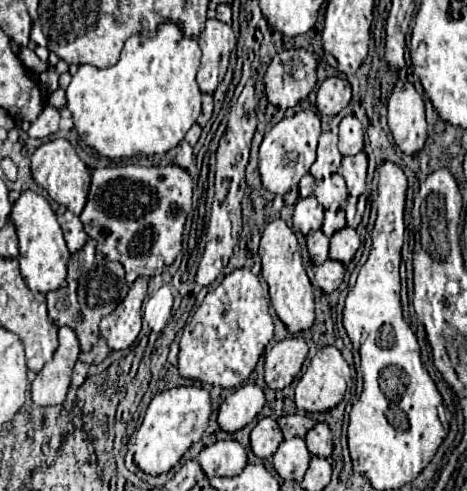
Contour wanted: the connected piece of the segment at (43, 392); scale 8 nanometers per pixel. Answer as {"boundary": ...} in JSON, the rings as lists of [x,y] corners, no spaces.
{"boundary":[[[62,326],[58,330],[58,342],[60,346],[54,352],[54,358],[36,374],[30,386],[30,396],[36,406],[54,406],[66,400],[70,374],[78,360],[80,346],[74,330],[68,326]]]}

